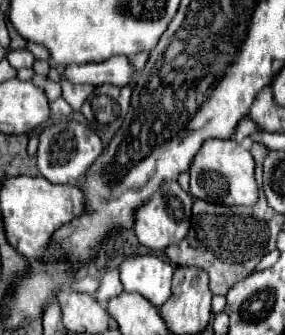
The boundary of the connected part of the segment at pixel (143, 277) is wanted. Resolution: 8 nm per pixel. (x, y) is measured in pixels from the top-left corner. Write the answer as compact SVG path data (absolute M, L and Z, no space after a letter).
M153 254L125 258L119 272L125 292L139 292L157 308L161 308L171 296L173 266Z

